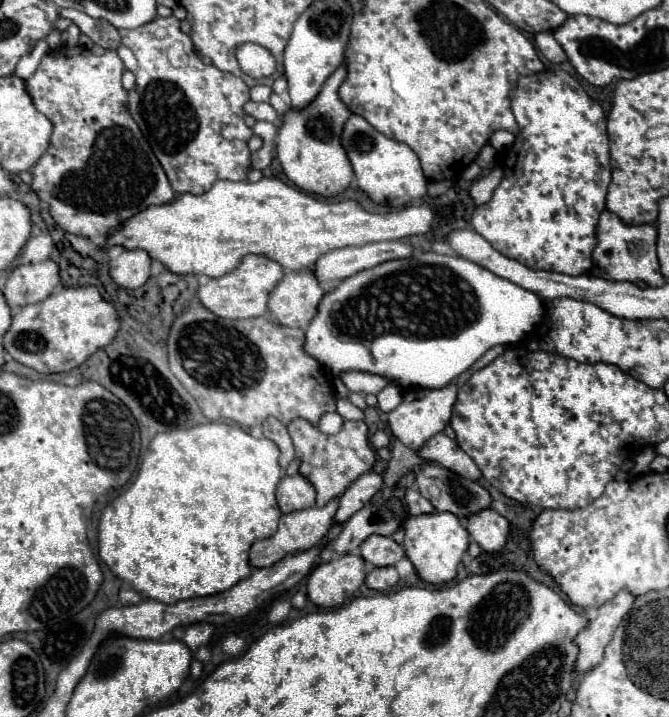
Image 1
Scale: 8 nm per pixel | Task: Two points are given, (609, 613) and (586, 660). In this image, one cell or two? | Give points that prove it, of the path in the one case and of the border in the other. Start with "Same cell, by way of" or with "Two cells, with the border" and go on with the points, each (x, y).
Same cell, by way of (592, 635)

